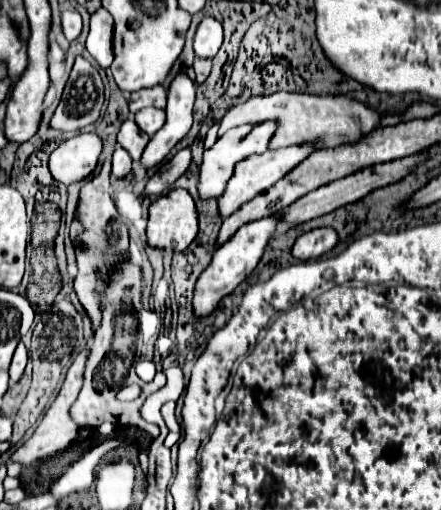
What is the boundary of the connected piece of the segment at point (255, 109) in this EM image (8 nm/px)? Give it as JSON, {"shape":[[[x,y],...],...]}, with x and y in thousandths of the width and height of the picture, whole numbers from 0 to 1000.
{"shape":[[[624,178],[610,186],[578,186],[556,202],[524,210],[501,233],[497,261],[510,261],[524,249],[556,245],[560,237],[605,237],[605,229],[633,229],[642,245],[633,245],[633,261],[624,261],[624,276],[615,276],[615,292],[664,284],[669,276],[732,276],[723,292],[760,288],[773,280],[810,276],[855,253],[859,222],[819,198],[796,198],[787,186],[710,186],[710,182],[673,182],[673,178]]]}

